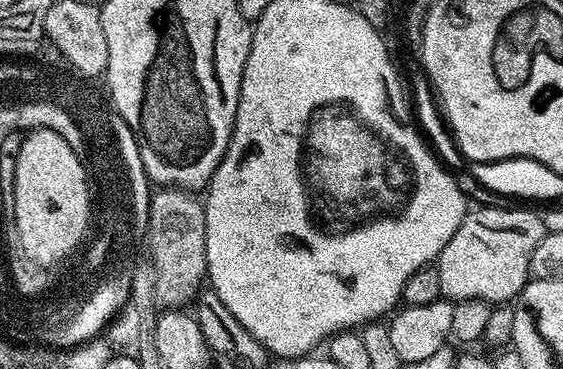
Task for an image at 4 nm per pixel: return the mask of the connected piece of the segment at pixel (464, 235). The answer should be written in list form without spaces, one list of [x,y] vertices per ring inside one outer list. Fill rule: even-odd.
[[[525,208],[470,211],[435,261],[442,297],[450,302],[488,300],[493,306],[512,301],[530,279],[531,250],[539,246],[545,233],[544,219]]]

